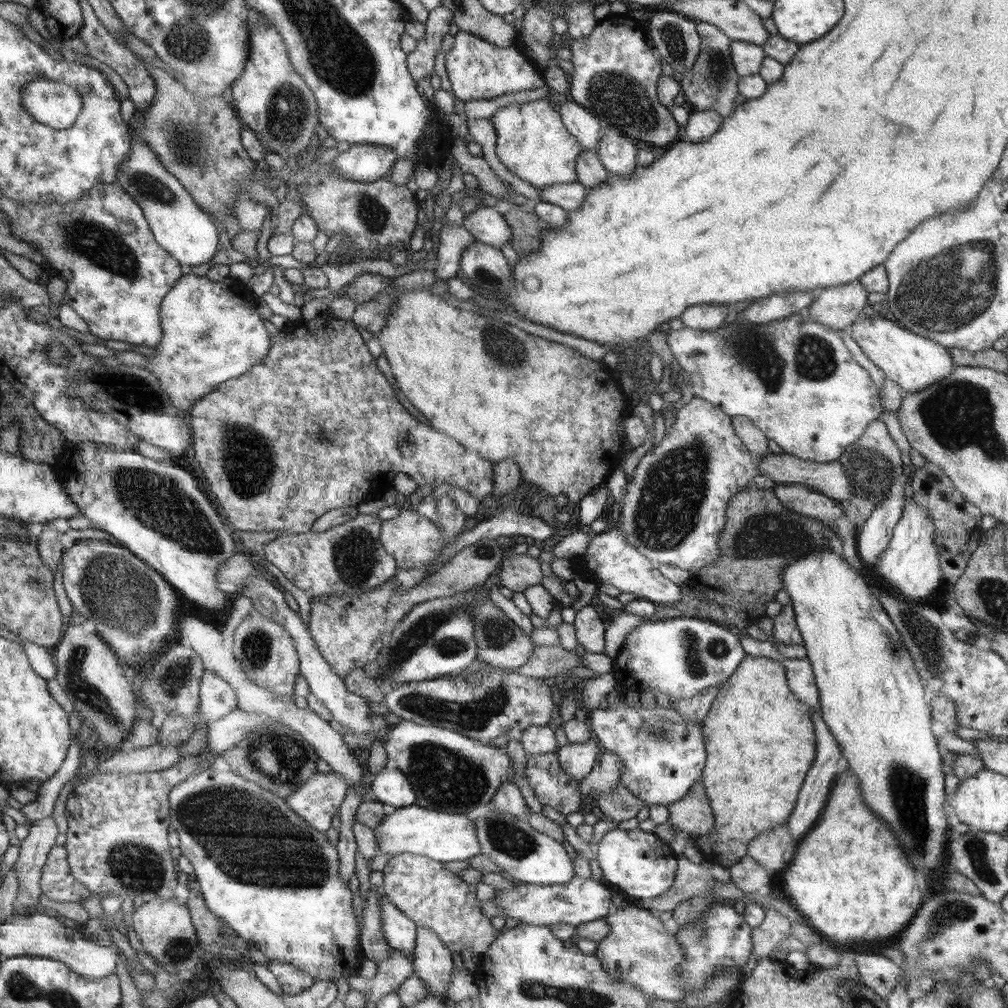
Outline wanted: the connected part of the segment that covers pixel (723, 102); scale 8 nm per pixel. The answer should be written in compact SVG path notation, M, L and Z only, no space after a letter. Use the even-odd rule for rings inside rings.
M697 21L696 28L701 38L701 47L696 64L678 77L681 94L690 109L715 110L722 118L732 116L736 108L736 98L741 95L737 82L741 80L736 69L729 46L734 41L717 26L709 22Z

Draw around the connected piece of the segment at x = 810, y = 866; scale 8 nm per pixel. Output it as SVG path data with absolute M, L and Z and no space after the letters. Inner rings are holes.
M850 767L837 775L831 788L822 816L795 844L793 858L778 878L783 881L786 894L802 913L805 923L819 932L824 940L830 941L834 948L878 952L881 947L896 945L898 933L906 926L906 922L910 922L922 902L918 892L922 898L926 893L915 868L912 868L913 862L908 860L902 848L894 848L898 842L892 834L893 830L872 812L862 798L858 778Z

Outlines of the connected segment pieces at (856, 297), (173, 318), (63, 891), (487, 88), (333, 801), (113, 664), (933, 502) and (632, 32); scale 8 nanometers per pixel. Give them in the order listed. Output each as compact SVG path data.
M859 280L822 288L805 312L816 322L841 334L863 316L862 309L867 305L869 293Z
M192 273L182 276L176 286L165 294L160 310L162 338L155 346L156 355L148 357L145 369L157 378L171 403L181 414L188 416L194 403L213 393L223 382L248 373L269 352L270 340L262 318L258 316L254 302L246 300L246 296L252 296L250 290L242 281L234 280L233 277L212 282L206 275Z
M54 845L42 869L41 889L48 898L60 902L79 902L90 897L90 891L70 872L67 850L64 845Z
M458 31L454 46L441 63L449 79L449 88L459 101L492 100L504 95L544 87L543 72L526 59L516 46L498 48L478 35Z
M314 773L285 799L296 815L318 832L332 828L332 819L345 799L349 784L340 774Z
M70 623L58 646L54 647L53 657L57 666L56 681L64 688L72 701L73 710L81 714L85 720L92 722L100 734L102 742L106 742L114 751L122 751L124 740L128 738L128 730L132 728L136 718L136 694L132 682L124 680L117 652L100 635L89 629L88 625Z
M926 461L924 466L909 471L912 478L912 500L928 510L935 526L934 544L938 550L943 582L955 584L966 567L968 560L983 539L984 530L980 526L981 510L974 503L966 500L946 476L946 473L933 462Z
M606 17L589 37L572 39L570 52L574 70L570 72L570 96L606 125L616 127L632 140L644 141L658 152L678 140L678 124L665 104L658 102L656 82L662 78L662 64L644 42L638 26L620 24L620 18Z

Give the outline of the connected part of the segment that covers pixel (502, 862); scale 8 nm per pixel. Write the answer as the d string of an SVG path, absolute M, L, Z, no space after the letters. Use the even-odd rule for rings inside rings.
M488 803L490 810L474 820L480 852L513 876L514 882L550 886L571 881L575 874L573 860L561 842L534 830L528 823L529 810L520 817L512 816Z

